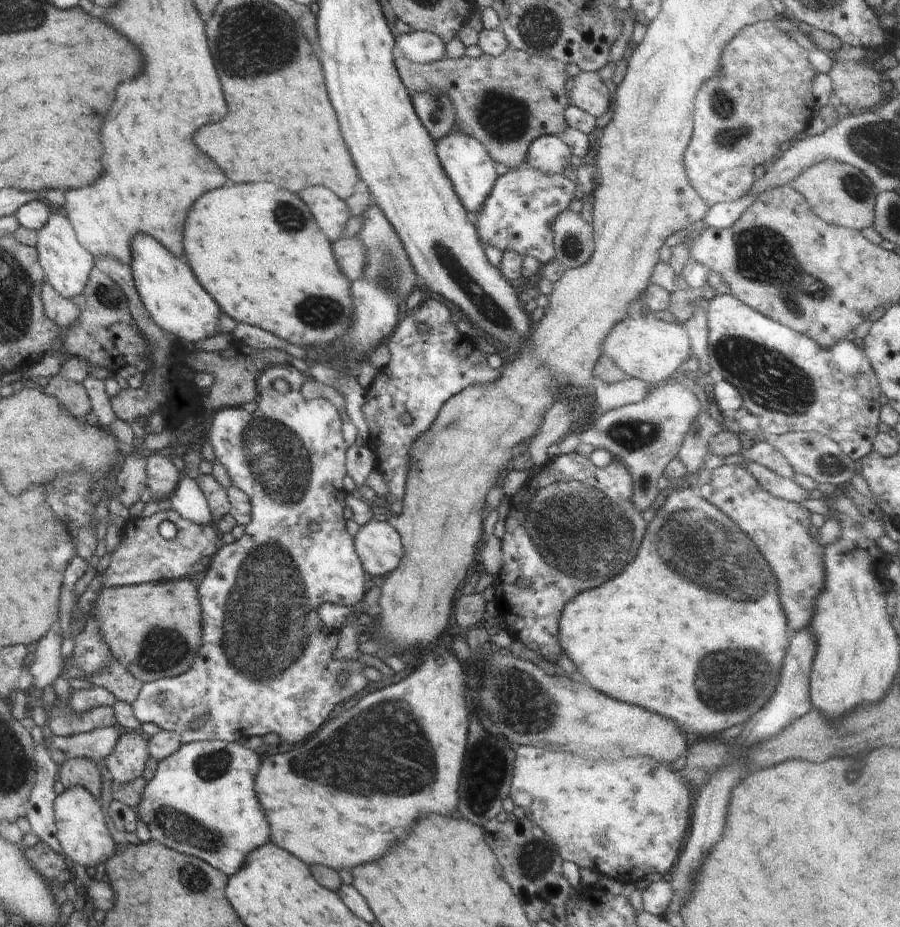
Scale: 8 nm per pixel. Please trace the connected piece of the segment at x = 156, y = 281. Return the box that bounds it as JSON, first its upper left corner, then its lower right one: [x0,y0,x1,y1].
[130,236,221,342]

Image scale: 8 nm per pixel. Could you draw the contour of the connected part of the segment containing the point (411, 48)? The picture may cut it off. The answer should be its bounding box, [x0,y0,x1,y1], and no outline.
[395,31,446,63]

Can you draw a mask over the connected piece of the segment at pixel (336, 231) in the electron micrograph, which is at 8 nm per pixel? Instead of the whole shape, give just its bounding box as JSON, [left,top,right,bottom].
[300,186,352,241]

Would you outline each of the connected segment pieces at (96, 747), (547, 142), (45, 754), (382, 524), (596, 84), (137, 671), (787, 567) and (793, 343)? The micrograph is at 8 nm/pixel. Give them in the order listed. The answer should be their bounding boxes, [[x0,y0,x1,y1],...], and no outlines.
[[49,726,121,764],[525,135,573,176],[26,744,63,854],[353,521,404,578],[570,71,610,116],[92,576,202,683],[709,464,826,632],[707,294,881,465]]

